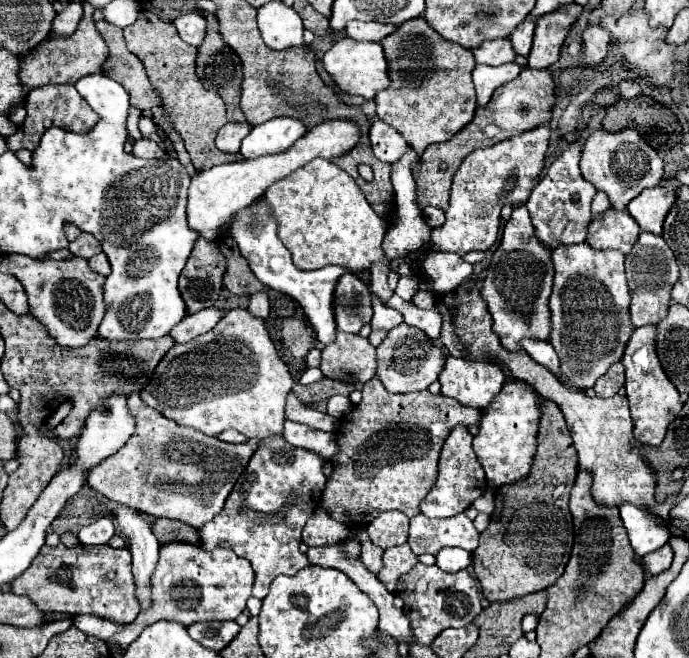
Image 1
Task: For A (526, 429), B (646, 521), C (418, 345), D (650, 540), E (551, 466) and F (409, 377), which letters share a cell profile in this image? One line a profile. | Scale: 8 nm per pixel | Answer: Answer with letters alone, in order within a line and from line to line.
A
B D
C F
E

